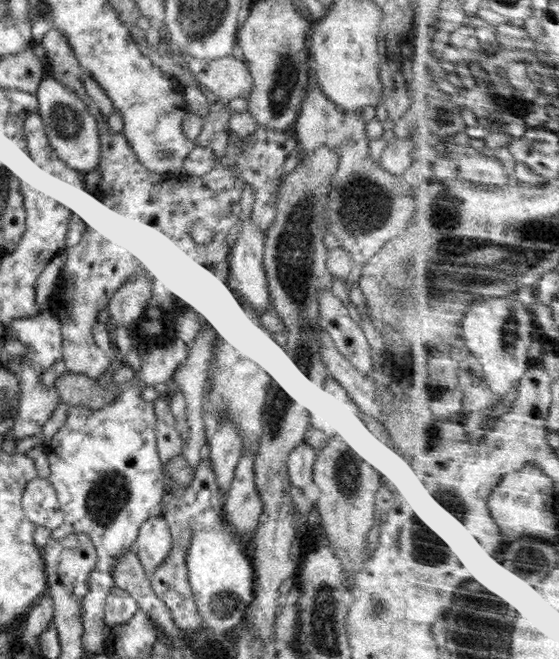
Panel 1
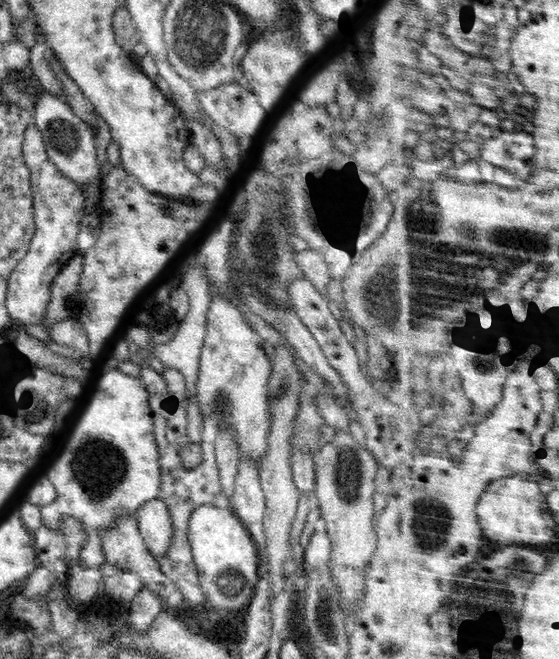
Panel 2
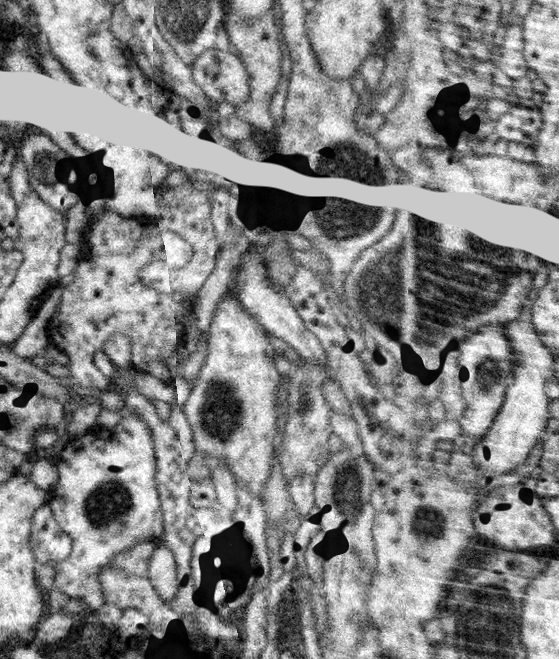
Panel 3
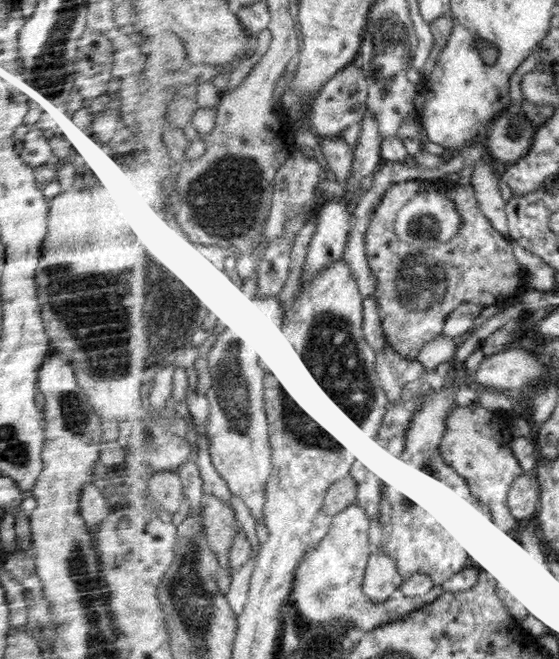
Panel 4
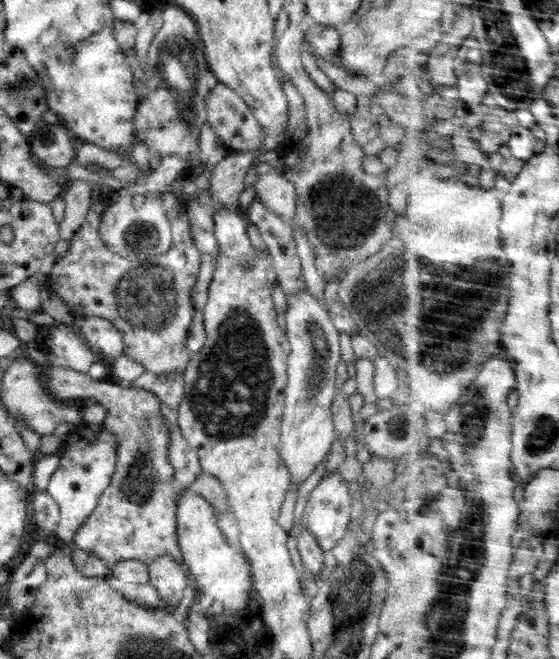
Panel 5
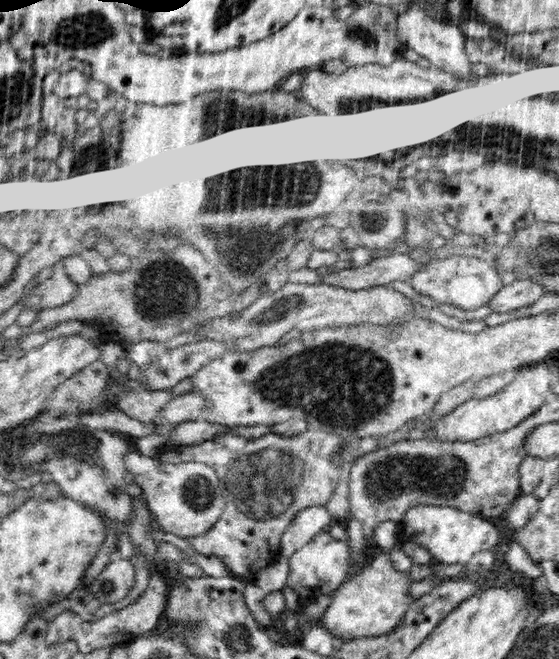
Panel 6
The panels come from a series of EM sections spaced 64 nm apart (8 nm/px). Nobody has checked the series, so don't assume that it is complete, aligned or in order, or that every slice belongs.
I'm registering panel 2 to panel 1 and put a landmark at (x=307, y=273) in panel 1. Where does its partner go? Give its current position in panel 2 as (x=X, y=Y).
(x=286, y=273)

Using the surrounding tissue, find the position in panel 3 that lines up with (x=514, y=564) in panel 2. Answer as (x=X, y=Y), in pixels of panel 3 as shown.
(x=512, y=569)

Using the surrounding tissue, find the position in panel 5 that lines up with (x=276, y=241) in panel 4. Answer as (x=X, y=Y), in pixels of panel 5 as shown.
(x=293, y=253)

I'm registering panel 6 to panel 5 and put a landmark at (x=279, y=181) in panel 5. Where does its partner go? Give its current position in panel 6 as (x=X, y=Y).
(x=134, y=352)

